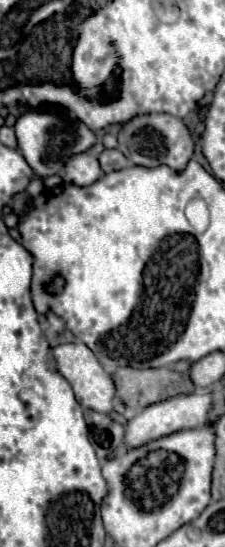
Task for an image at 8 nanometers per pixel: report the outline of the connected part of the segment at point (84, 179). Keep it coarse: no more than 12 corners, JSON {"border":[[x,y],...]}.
{"border":[[89,152],[67,160],[63,180],[89,186],[103,172]]}

